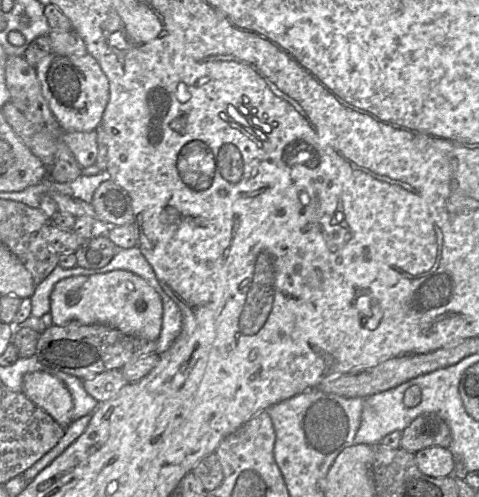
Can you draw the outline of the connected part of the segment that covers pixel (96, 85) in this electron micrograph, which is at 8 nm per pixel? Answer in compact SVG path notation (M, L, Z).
M49 53L36 66L42 93L63 131L96 131L109 101L109 80L97 60L86 53L82 56Z

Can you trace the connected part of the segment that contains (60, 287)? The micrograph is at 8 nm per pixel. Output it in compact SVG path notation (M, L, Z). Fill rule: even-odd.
M126 270L73 276L57 282L50 295L50 312L56 326L70 322L105 324L120 332L156 341L162 328L163 304L155 289L142 277Z

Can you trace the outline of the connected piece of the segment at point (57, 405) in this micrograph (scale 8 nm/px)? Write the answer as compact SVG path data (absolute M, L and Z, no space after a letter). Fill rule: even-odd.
M47 371L30 372L24 375L22 393L48 413L61 427L72 422L72 396L57 377Z

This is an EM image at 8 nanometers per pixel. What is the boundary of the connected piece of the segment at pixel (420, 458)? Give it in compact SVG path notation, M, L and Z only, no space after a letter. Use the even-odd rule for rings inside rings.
M431 446L415 453L420 471L431 477L446 477L454 472L455 458L451 451L441 446Z

